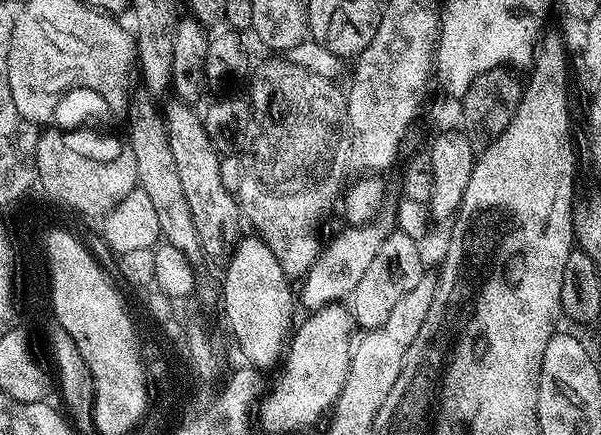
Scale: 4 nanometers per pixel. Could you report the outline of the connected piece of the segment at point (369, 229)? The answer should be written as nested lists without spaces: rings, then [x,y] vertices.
[[[391,201],[384,202],[382,209],[378,211],[375,218],[364,226],[344,226],[328,244],[322,246],[313,267],[303,278],[301,291],[299,290],[300,304],[305,309],[315,312],[319,308],[329,304],[350,298],[350,295],[358,280],[363,279],[365,271],[373,261],[377,251],[384,242],[394,234],[396,230],[396,204]]]

